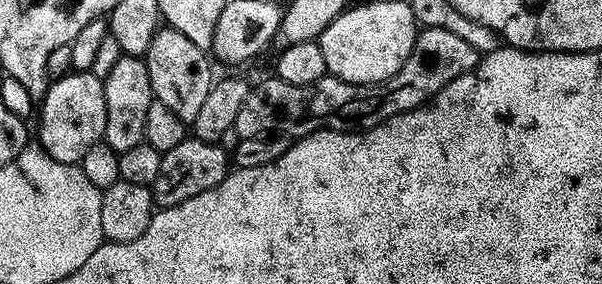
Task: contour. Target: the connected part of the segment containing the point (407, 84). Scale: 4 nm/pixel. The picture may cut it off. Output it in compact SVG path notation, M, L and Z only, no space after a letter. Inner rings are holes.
M425 27L417 34L414 49L410 57L406 57L402 69L398 69L398 73L394 73L394 77L390 77L384 83L347 83L335 77L325 77L307 87L290 85L279 77L262 80L257 87L253 86L249 90L246 101L242 101L242 109L236 118L234 131L242 139L273 133L303 137L312 135L315 131L369 131L370 128L385 123L387 119L400 115L403 111L415 111L417 107L425 106L429 99L434 98L446 85L450 85L450 81L462 77L468 71L474 71L481 58L481 52L476 51L474 45L462 41L462 37L458 37L457 34L446 29Z

